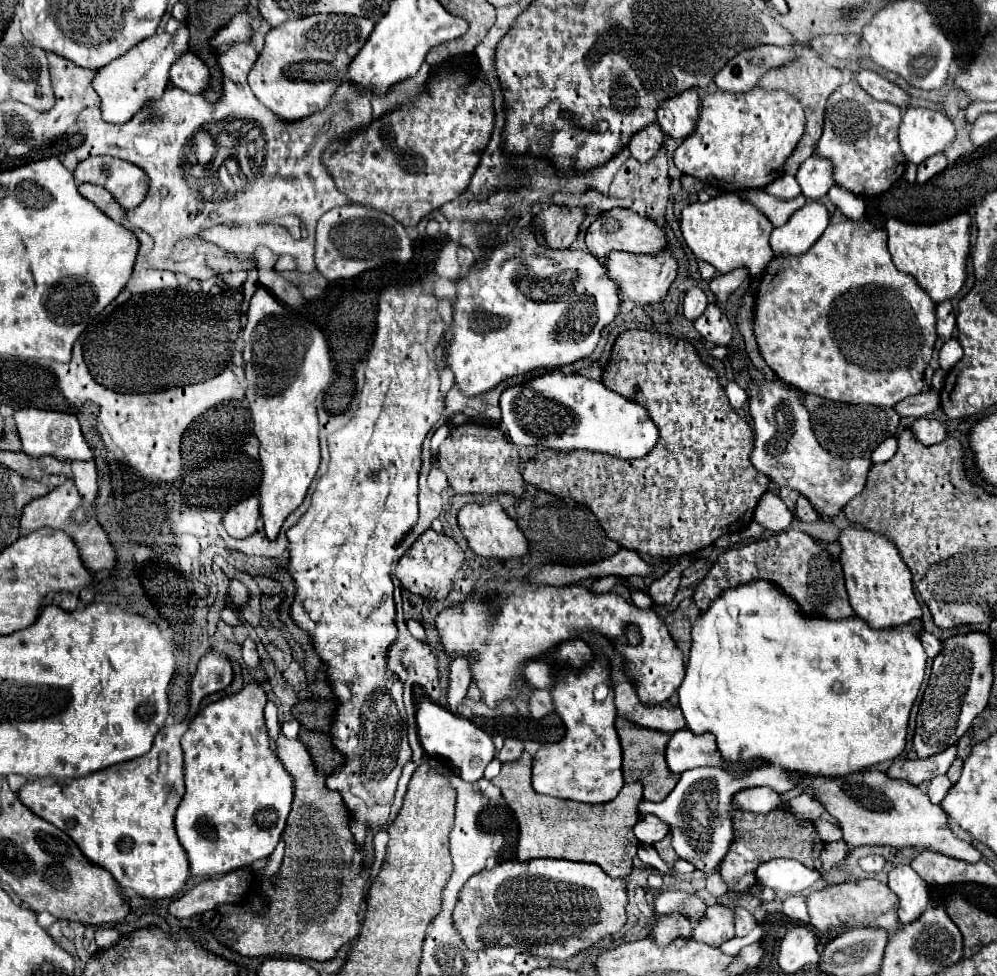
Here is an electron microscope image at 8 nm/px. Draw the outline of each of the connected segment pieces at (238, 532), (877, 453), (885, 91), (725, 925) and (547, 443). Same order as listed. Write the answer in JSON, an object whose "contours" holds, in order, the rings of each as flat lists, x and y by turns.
{"contours":[[[247,497,241,503,233,505,225,517,223,525,231,537,245,539,249,533,257,531,257,521,259,521,259,499,257,497]],[[887,437,871,455,871,461,873,463,885,463,889,461,897,451,897,437]],[[863,69,855,75,855,79,877,101,887,101,887,103,893,103,897,107,909,107,911,95,905,89,901,89,899,85,895,85,895,83,887,81,885,77,881,77,879,73]],[[725,905,709,907,705,917,697,925,697,941,703,941,711,947,719,947,721,943,733,937,735,937,733,911]],[[553,371,543,377,535,377,529,383,515,385,501,395,501,415,503,425,511,441,517,447,545,447,557,451,575,451,585,449,591,453,609,453,611,457,633,461,645,457,659,441,659,429,647,415,647,409,635,403,633,399,619,397,619,393,607,389,601,381,591,381,581,375,563,375,561,371]]]}

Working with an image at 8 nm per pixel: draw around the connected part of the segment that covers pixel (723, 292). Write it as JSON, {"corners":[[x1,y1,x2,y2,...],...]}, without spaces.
{"corners":[[735,269,733,273,725,273,719,275,711,281,711,291,715,293,719,303,725,303,727,297,749,277,749,273,745,273,745,269]]}

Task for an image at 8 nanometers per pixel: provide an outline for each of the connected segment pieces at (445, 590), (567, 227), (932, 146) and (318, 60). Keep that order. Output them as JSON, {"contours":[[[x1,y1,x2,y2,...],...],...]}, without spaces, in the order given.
{"contours":[[[427,529,415,543,413,547,399,559,397,563,397,577,405,589,409,589,415,595,421,595,425,599,435,599,443,601,447,595,453,591,453,577,461,569,465,561,463,551,459,545,441,533,435,533,433,529]],[[551,205,541,211,533,223,543,227,543,243,555,249,571,247,571,243,579,235,579,227,587,217,585,207,567,207,567,205]],[[909,107,899,127,899,143,909,163,919,165,931,155,943,153,955,139,953,121,937,109]],[[311,15,273,27,247,83,253,95,283,121,299,121,323,109,347,77,347,69,373,31,373,21,351,15]]]}

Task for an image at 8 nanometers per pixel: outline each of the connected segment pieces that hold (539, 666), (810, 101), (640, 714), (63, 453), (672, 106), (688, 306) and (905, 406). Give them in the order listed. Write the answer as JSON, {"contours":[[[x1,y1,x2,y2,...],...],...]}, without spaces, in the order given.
{"contours":[[[529,661,523,667,523,677,533,685,533,687,541,687,541,689,549,689,551,685,551,669,547,663,543,661]],[[797,43,797,45,791,45,793,53,795,53,795,59,777,67,777,69,769,69,769,73,765,73,759,81,759,85,763,89,783,89,787,93,791,93,793,97,797,97,805,109,805,115,807,115,807,127,805,127,805,133,799,141,799,145,795,147,793,155,787,159,785,163,785,173,797,173,799,165,811,157,815,153,815,147,817,147,817,141,821,137,821,131,823,131,823,115,825,115,825,103,829,99,829,95,843,83,841,79,841,71,831,65,831,63,825,63,825,59,821,59,815,49,809,45,809,43]],[[617,683,613,685,613,689,615,689,615,705,619,717,667,733,675,733,685,727,685,717,681,709,671,701,663,701,661,705,645,705,637,697,637,689,633,683]],[[19,409,15,415,15,423,19,429,19,437,23,443,23,451,31,457,41,457,41,455,53,455,59,461,89,461,93,457,93,451,85,443,79,421,71,413,57,413,57,411,41,411,41,409]],[[687,89,685,93,671,97,657,109,657,123,663,133,673,139,683,139,693,133,699,117,699,95,697,89]],[[693,287,685,293,685,299,683,299,683,315,685,319,689,321,695,321,707,307,707,297,705,293,699,289,699,287]],[[929,389,929,391,921,391,919,395,915,397,909,397,909,399,903,399,899,401,895,407,893,407,901,417,925,417,933,411,939,409,939,393,935,389]]]}

